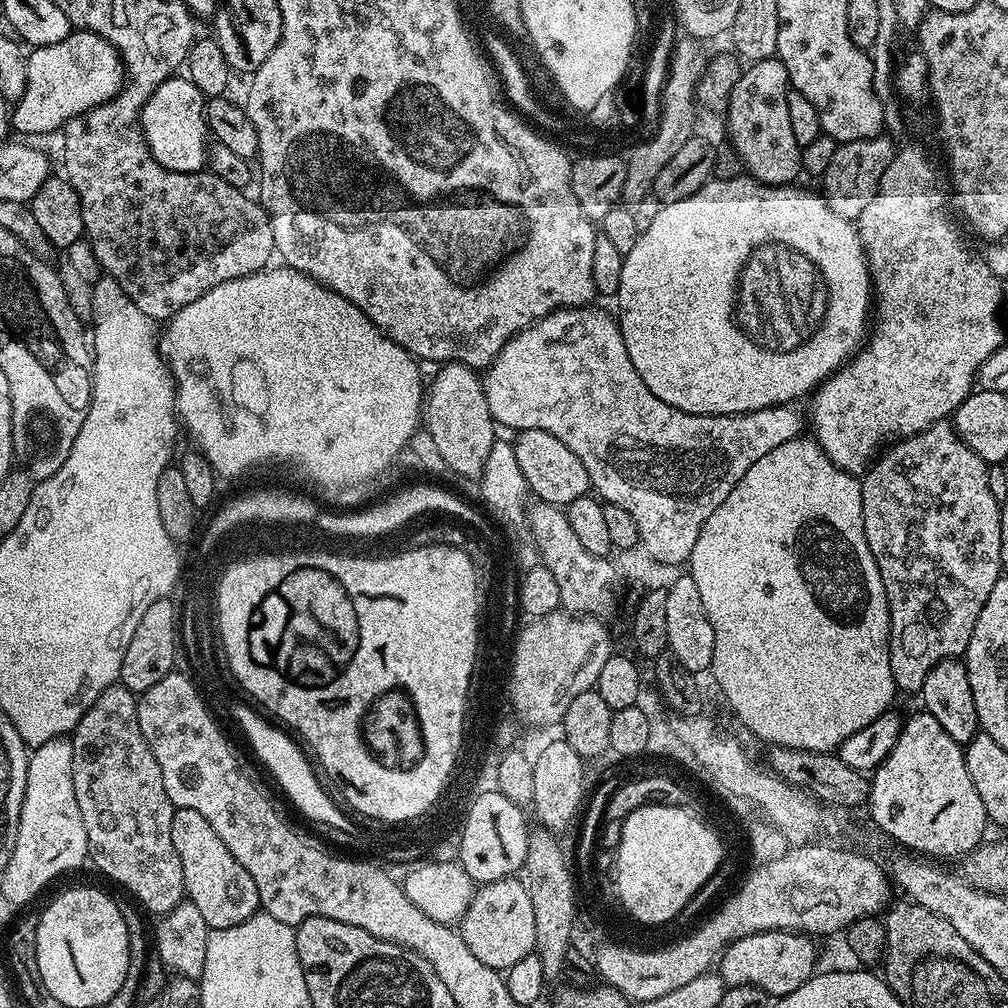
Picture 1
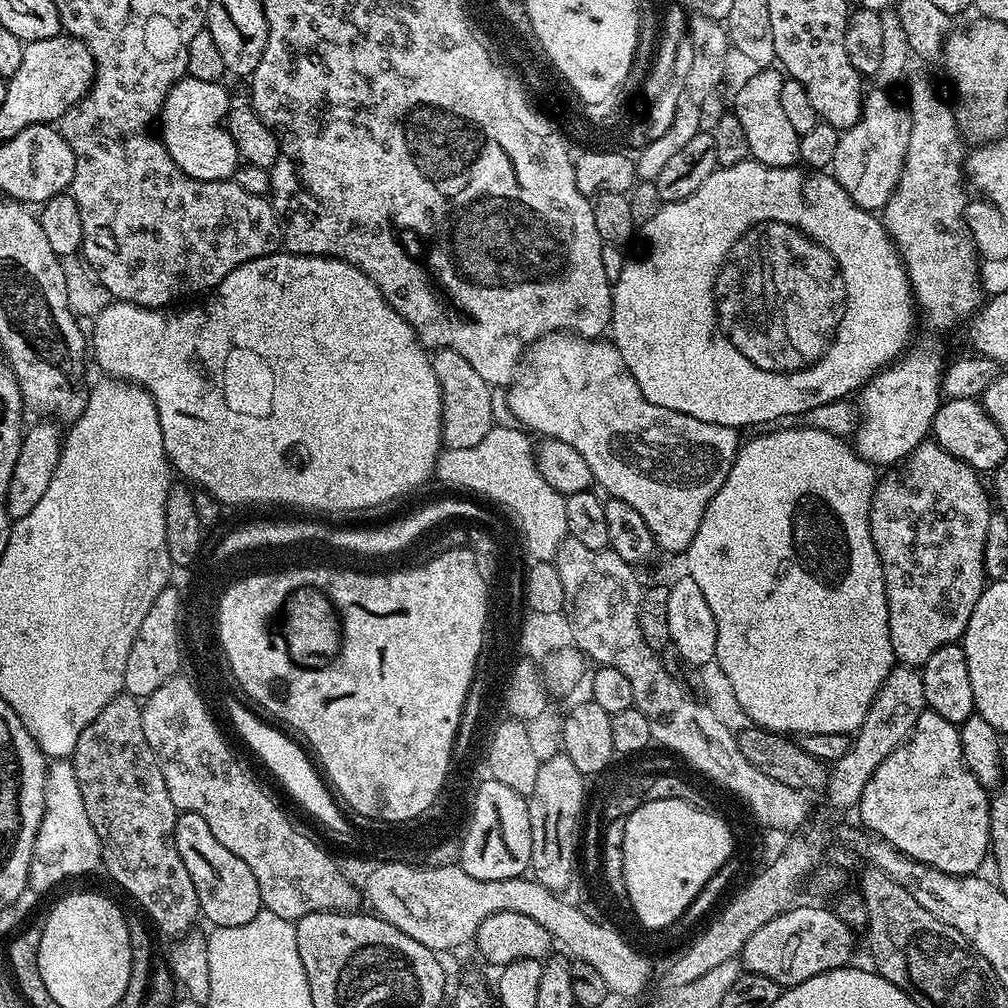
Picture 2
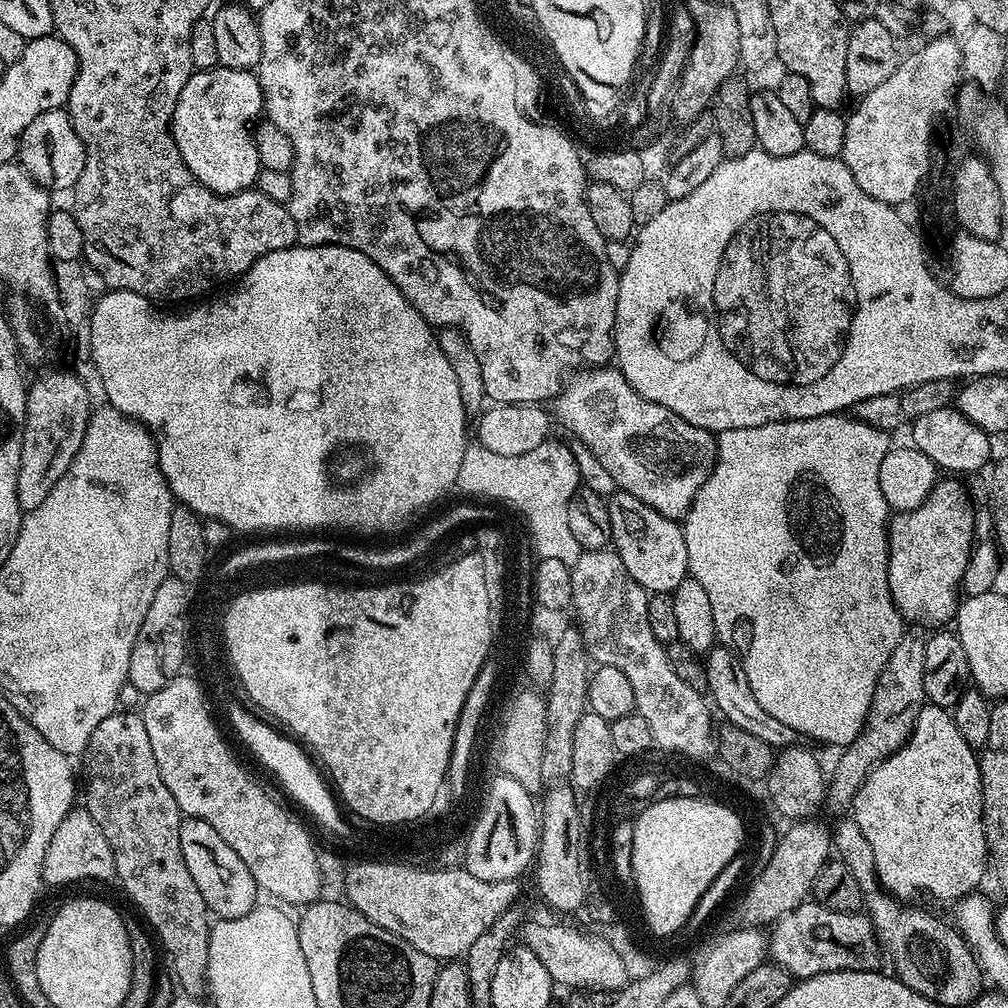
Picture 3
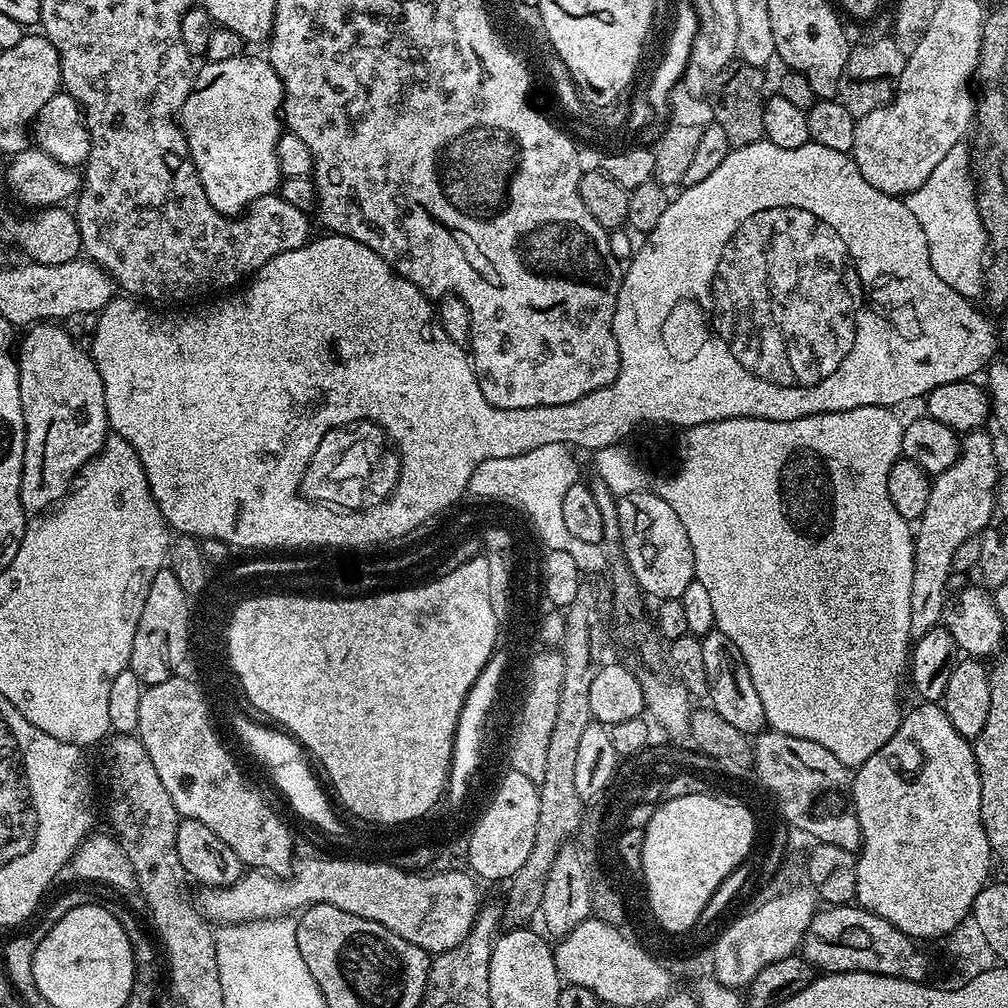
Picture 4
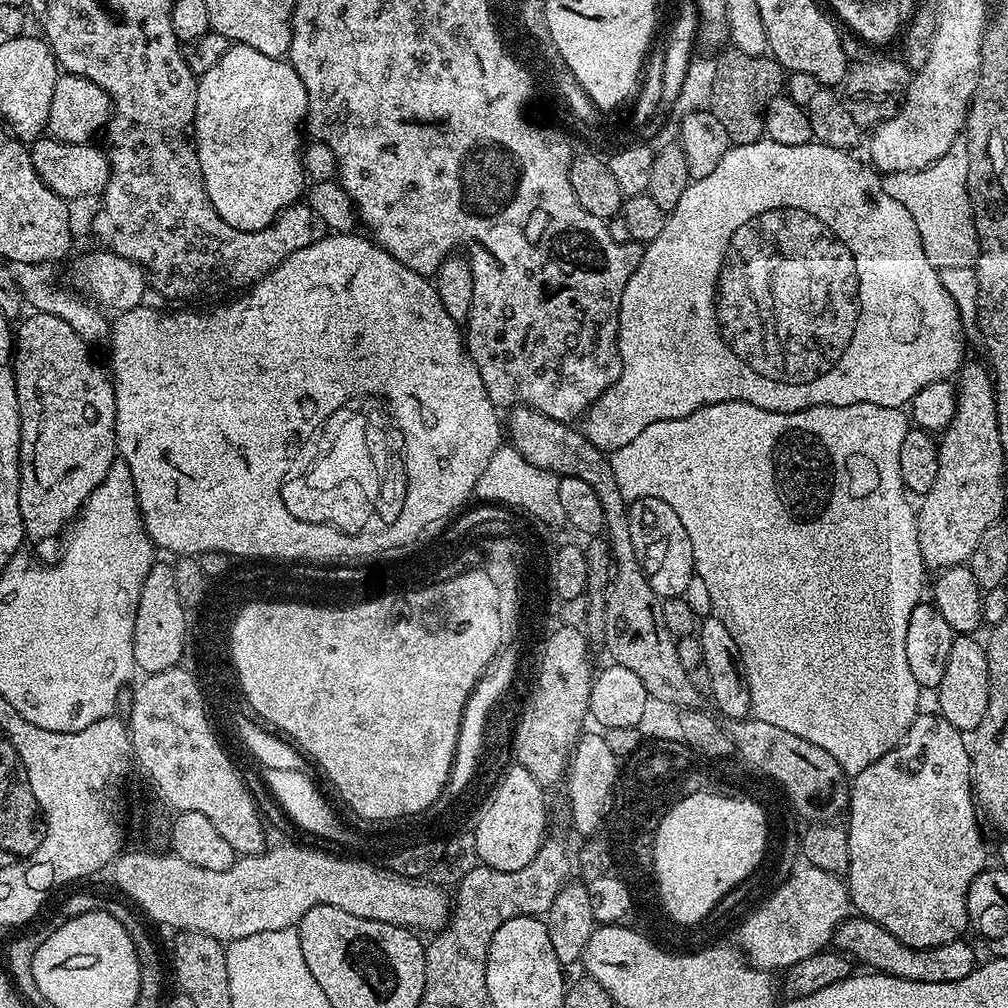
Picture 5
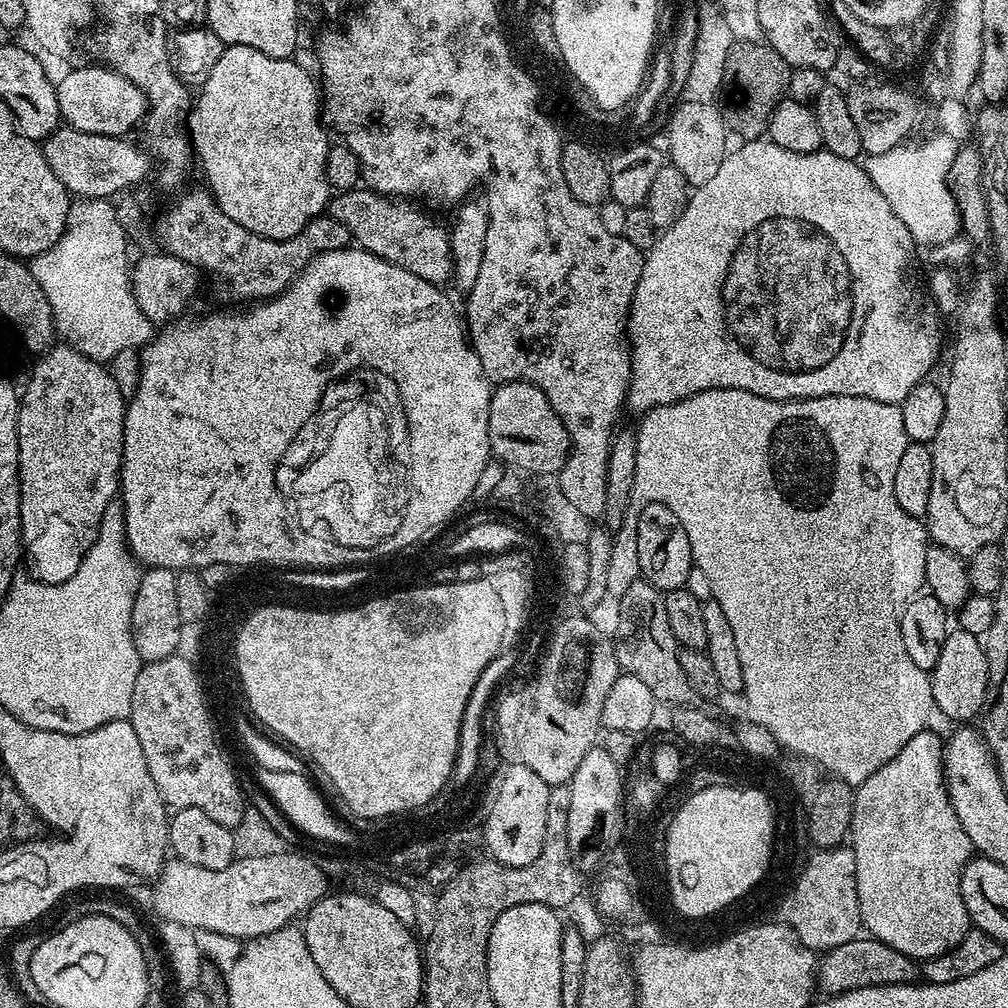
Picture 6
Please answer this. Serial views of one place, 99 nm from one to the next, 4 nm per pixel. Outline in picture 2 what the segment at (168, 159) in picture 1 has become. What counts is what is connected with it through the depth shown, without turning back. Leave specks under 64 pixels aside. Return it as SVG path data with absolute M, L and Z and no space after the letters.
M185 75L166 94L166 102L160 111L158 135L166 146L170 158L178 162L178 166L190 178L195 180L230 180L236 175L236 169L242 161L240 151L234 146L234 138L230 138L226 127L230 102L225 85L220 82L202 82L199 78Z

